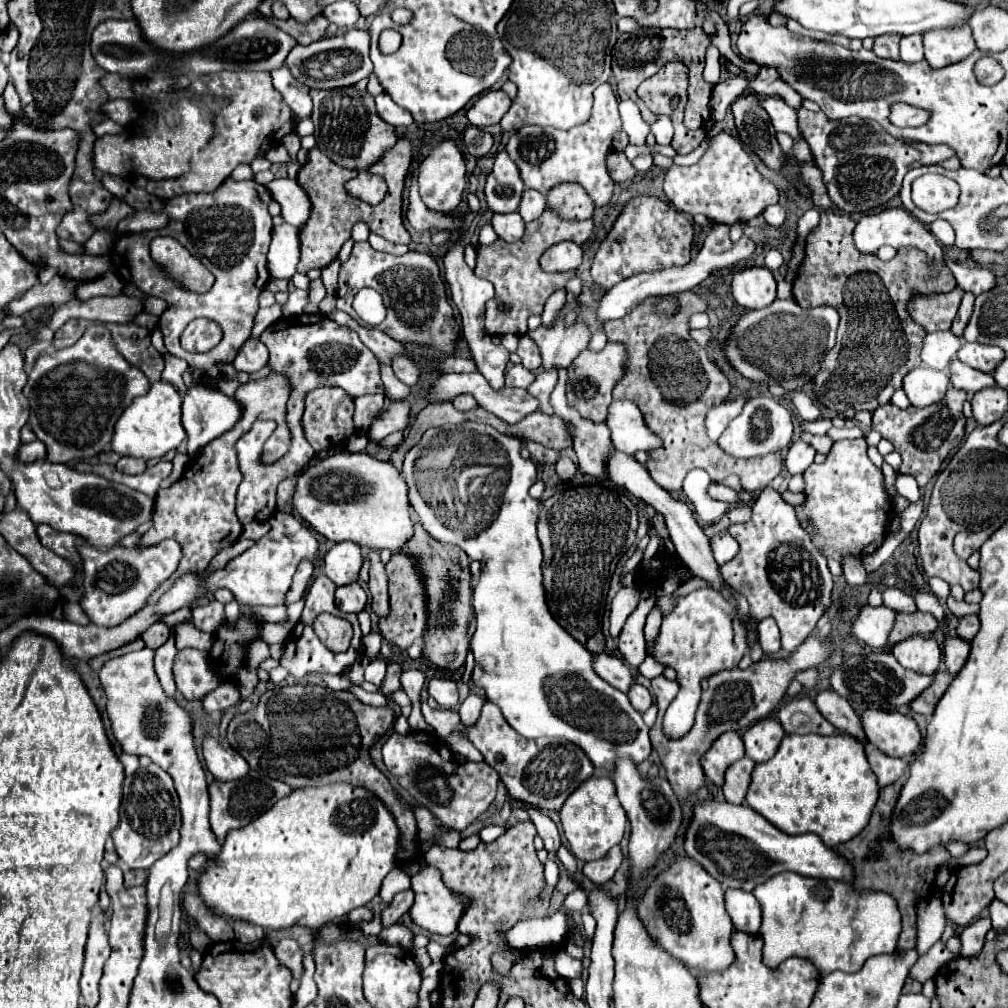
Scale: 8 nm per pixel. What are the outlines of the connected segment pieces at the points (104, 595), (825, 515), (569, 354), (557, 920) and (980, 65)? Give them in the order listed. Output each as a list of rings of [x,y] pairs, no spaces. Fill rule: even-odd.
[[[162,540],[154,546],[140,548],[114,546],[110,550],[98,550],[88,544],[78,544],[76,550],[82,558],[84,568],[84,600],[80,602],[80,606],[94,624],[104,628],[118,626],[138,610],[142,610],[148,604],[148,596],[154,594],[154,590],[166,578],[170,578],[170,574],[174,574],[178,562],[182,560],[182,548],[174,540]]]
[[[864,438],[834,442],[826,460],[822,464],[812,464],[804,472],[804,478],[806,500],[796,506],[796,514],[812,536],[812,542],[824,550],[824,556],[842,562],[848,554],[872,554],[884,542],[884,526],[890,518],[892,502],[882,486],[880,468],[876,468],[866,456]],[[806,518],[810,518],[812,526],[818,530],[816,536],[812,534],[812,526],[808,526]]]
[[[558,318],[550,328],[540,326],[536,330],[530,330],[528,336],[540,348],[544,368],[570,366],[578,352],[590,344],[588,324],[574,322],[568,326],[564,318]]]
[[[558,910],[552,916],[544,918],[528,918],[518,922],[510,932],[508,932],[508,942],[514,942],[514,946],[520,948],[548,948],[558,944],[566,936],[566,910]]]
[[[984,56],[977,61],[974,73],[977,81],[985,86],[998,83],[1004,76],[1001,65],[990,56]]]

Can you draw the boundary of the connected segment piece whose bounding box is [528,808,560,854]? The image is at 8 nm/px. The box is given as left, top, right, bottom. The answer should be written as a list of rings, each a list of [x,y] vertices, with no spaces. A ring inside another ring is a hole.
[[[530,808],[528,810],[528,814],[530,814],[530,818],[532,818],[532,822],[534,822],[534,826],[536,826],[536,830],[538,830],[538,836],[544,840],[544,848],[550,852],[550,854],[556,854],[556,850],[558,850],[558,830],[556,830],[556,824],[546,816],[546,814],[542,814],[540,810],[534,810],[534,808]]]

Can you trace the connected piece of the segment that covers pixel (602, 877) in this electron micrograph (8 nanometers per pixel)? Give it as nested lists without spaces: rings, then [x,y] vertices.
[[[614,846],[602,860],[594,860],[594,862],[584,864],[582,872],[596,886],[604,886],[614,876],[614,872],[620,868],[620,864],[622,864],[622,852],[620,852],[620,846]]]

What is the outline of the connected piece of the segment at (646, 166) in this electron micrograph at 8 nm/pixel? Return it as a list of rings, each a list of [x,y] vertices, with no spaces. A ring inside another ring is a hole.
[[[640,154],[640,156],[636,156],[636,158],[632,160],[632,165],[638,173],[646,173],[651,169],[653,159],[651,156],[648,156],[648,154]]]

